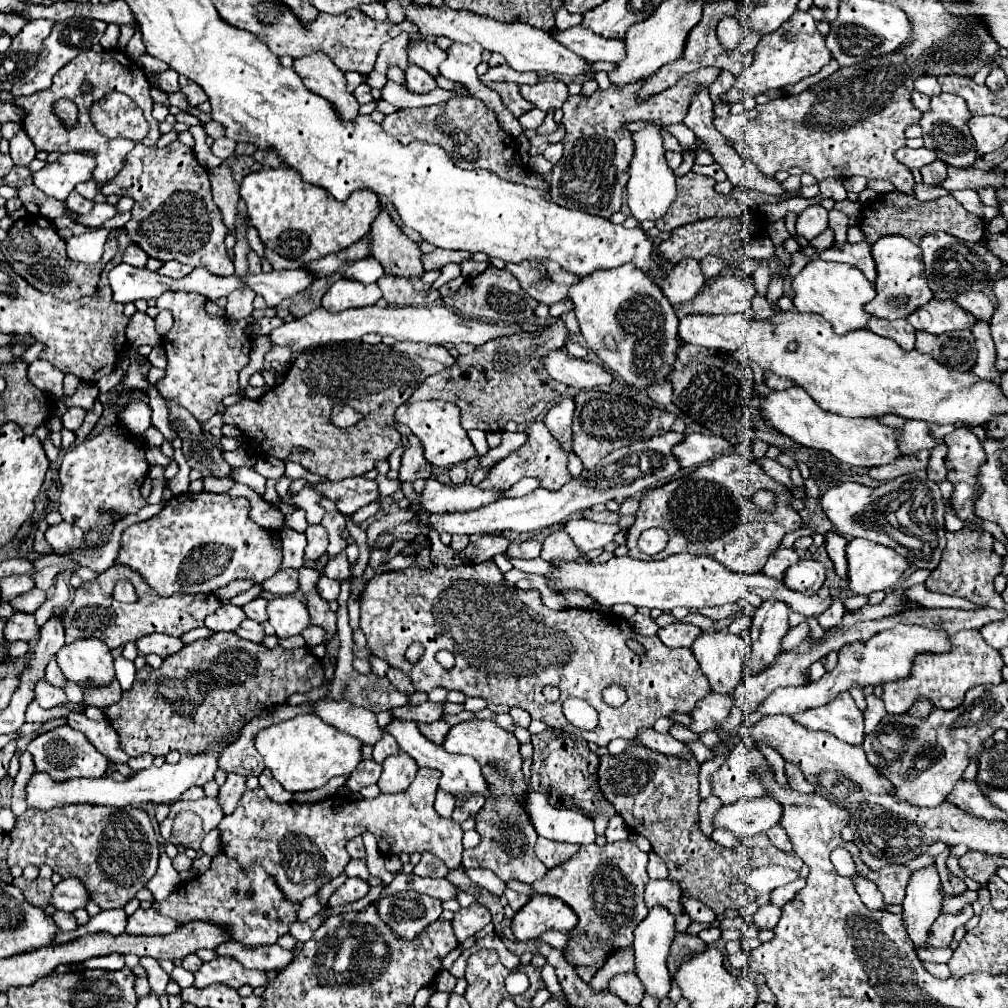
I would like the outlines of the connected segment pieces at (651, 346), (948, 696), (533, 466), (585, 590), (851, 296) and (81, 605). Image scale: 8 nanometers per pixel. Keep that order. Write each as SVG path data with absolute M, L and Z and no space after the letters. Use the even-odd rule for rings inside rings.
M624 264L614 270L594 270L582 276L576 284L570 286L568 298L574 302L574 312L584 340L616 376L624 378L630 386L638 386L644 390L648 384L662 382L670 374L678 350L678 316L672 304L666 302L666 298L662 298L658 286L646 274L642 274L642 270L638 270L634 264ZM606 334L614 336L614 340L618 342L616 352L602 350L602 338Z
M966 630L966 632L956 632L950 636L950 652L942 654L918 654L914 656L912 672L906 680L896 680L896 682L882 682L882 700L886 704L888 714L904 714L912 704L914 698L930 698L936 708L942 710L952 710L958 708L964 700L964 694L970 687L977 684L999 684L1002 681L1002 666L1004 660L998 654L998 650L986 646L982 642L982 636L978 630Z
M532 422L526 426L524 434L528 436L528 440L514 450L508 458L500 460L496 466L492 466L488 470L488 474L484 476L484 480L480 482L482 490L508 490L512 484L516 484L520 478L526 476L534 476L540 480L540 486L546 490L558 490L562 488L566 482L570 482L572 474L568 472L568 456L564 456L558 450L558 442L554 442L554 438L548 434L548 430L544 428L544 422Z
M678 554L664 560L634 560L630 556L612 558L604 564L590 564L588 560L580 562L564 562L564 560L552 560L552 572L544 574L548 580L548 588L556 594L564 594L570 590L578 590L590 598L594 598L600 606L606 610L614 604L628 602L632 606L648 606L648 608L660 608L660 610L672 610L678 606L684 606L688 610L698 610L706 606L722 606L728 602L738 602L746 596L746 592L754 592L763 601L775 600L785 602L793 612L798 612L804 618L818 616L826 610L826 606L832 604L832 598L822 600L818 596L804 596L788 589L783 582L769 578L762 574L734 574L726 572L724 566L714 562L708 556L692 556L692 554Z
M820 258L810 260L804 270L792 280L794 306L798 312L814 312L828 320L836 334L846 334L850 330L860 330L870 320L870 314L864 312L864 304L870 302L876 294L874 284L864 278L862 270L852 264L836 264Z
M114 564L104 574L100 574L98 580L84 582L80 588L76 588L74 600L70 602L66 612L60 614L60 620L64 624L66 644L72 644L82 638L98 638L106 642L110 650L114 650L154 632L178 638L190 632L192 628L204 626L206 614L212 614L218 606L220 600L214 594L174 594L170 598L158 598L158 594L154 594L154 590L150 590L150 586L142 582L142 576L138 576L130 566ZM120 580L130 580L134 584L138 602L122 604L112 598L114 586Z

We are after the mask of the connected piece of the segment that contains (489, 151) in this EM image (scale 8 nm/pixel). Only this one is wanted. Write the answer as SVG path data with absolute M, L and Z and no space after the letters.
M452 96L450 100L436 104L436 106L424 106L424 108L406 108L396 110L388 114L382 122L382 128L396 136L402 144L410 144L414 140L424 140L438 144L446 150L448 156L460 166L460 168L484 168L488 172L498 174L504 180L544 188L550 190L542 174L512 174L510 162L516 160L516 142L512 136L508 136L500 124L496 122L496 114L478 98L458 98Z

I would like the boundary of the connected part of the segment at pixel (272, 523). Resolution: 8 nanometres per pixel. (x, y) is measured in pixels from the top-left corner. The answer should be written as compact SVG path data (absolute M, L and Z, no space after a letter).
M236 483L227 494L231 498L247 498L251 509L249 517L258 525L270 530L280 530L284 525L284 514L247 485Z

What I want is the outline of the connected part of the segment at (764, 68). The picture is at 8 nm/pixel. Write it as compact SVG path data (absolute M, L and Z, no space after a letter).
M794 12L778 30L760 38L754 54L754 62L744 68L744 72L736 78L734 86L724 92L720 98L728 104L734 104L746 96L758 96L766 90L782 90L788 84L796 84L802 78L808 78L822 70L830 62L832 54L824 46L824 38L816 30L816 20L808 12Z

